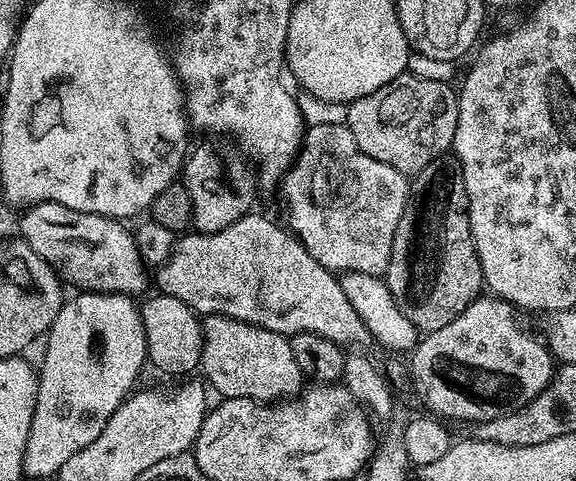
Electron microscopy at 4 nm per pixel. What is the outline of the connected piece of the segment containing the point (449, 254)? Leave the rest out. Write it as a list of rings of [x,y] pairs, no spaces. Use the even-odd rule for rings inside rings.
[[[453,155],[433,159],[429,167],[414,174],[407,194],[407,206],[393,235],[393,251],[389,255],[385,280],[405,319],[409,319],[409,323],[413,323],[423,335],[445,327],[445,323],[453,323],[453,319],[457,319],[457,315],[461,315],[461,311],[465,311],[465,307],[484,292],[481,263],[477,259],[469,227],[463,169]]]

